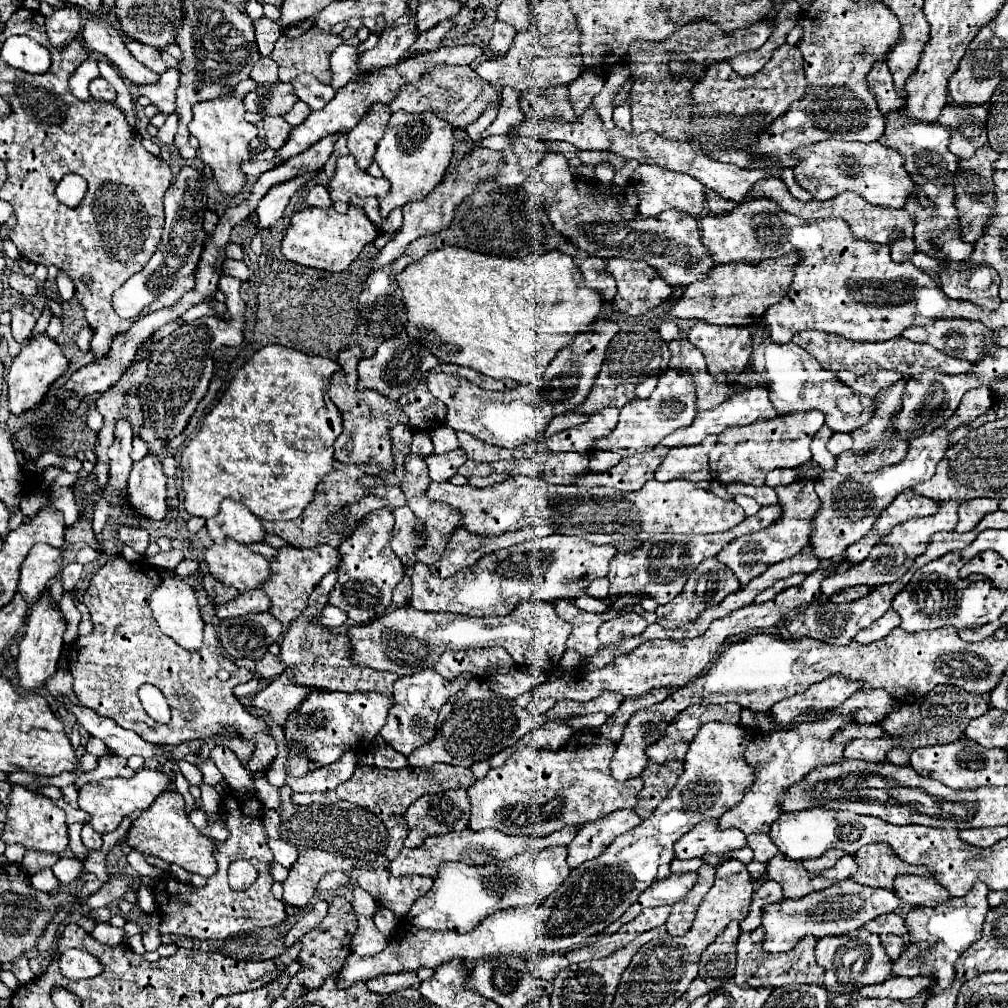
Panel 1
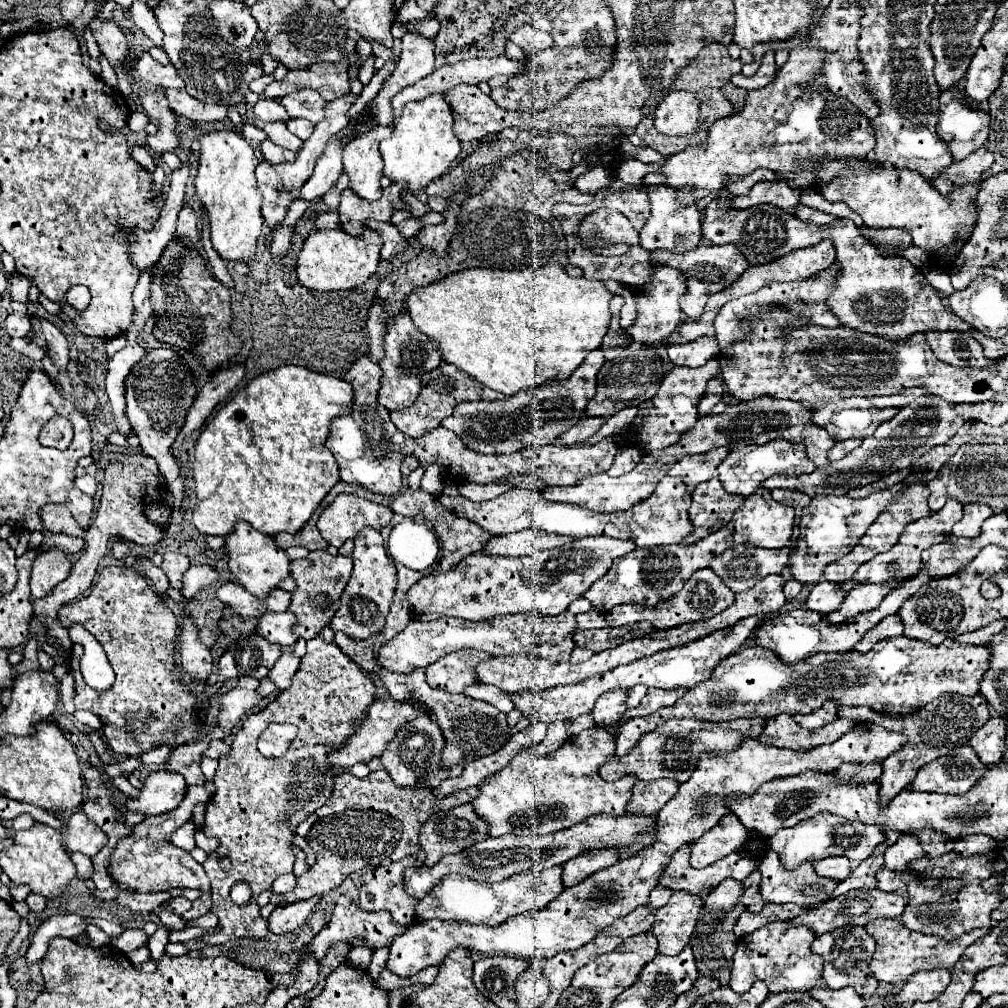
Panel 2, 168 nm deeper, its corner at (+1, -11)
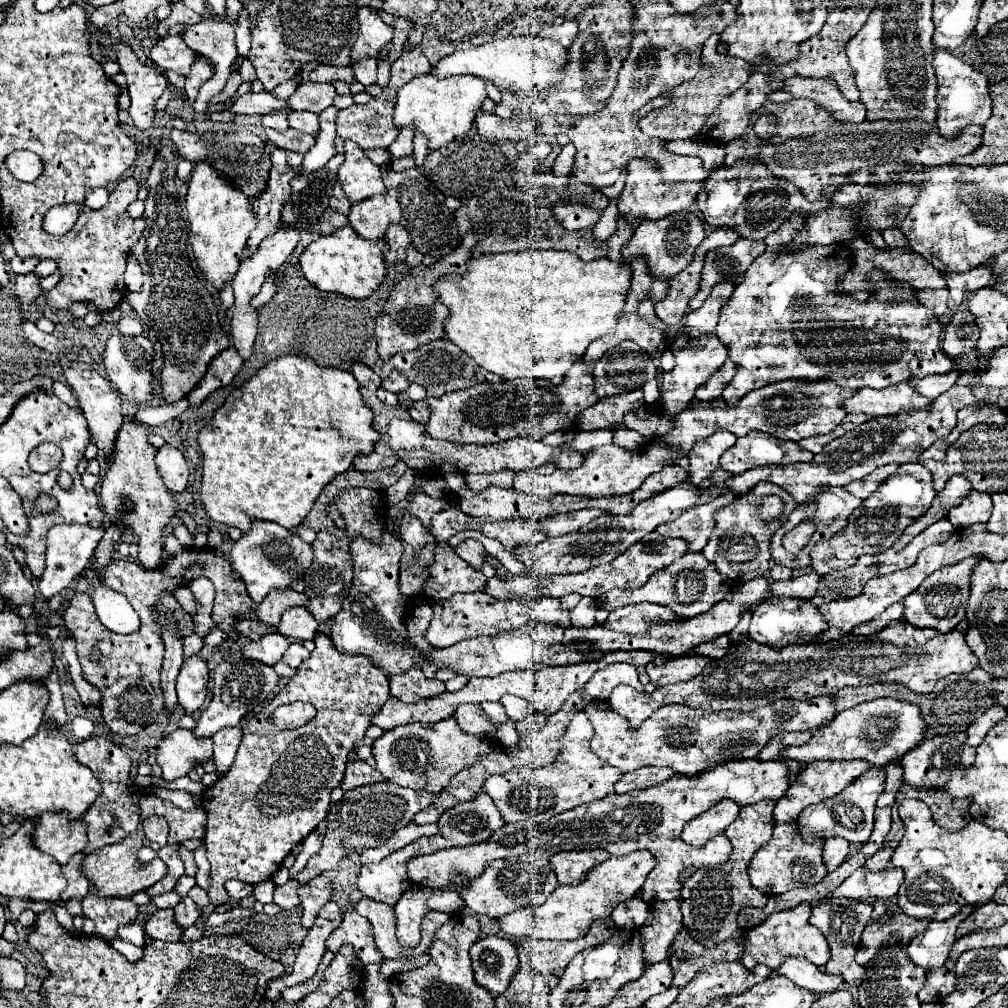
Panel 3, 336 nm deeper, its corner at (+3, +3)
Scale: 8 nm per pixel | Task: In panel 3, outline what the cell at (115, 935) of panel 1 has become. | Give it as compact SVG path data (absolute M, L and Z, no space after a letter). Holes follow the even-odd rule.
M173 909L155 911L145 923L143 923L145 937L159 939L159 941L179 941L181 927L177 927L173 919Z

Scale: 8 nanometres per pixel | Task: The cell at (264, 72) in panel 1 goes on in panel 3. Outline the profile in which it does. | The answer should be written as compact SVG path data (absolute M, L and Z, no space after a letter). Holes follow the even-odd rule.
M279 109L279 111L271 111L271 113L263 115L263 125L271 127L271 129L277 129L277 131L285 131L289 127L289 123L287 123L287 111Z

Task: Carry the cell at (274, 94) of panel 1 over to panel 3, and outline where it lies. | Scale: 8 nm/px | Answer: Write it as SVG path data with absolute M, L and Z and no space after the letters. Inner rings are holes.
M291 127L285 133L277 133L277 129L267 129L267 137L273 145L289 149L289 151L297 151L297 153L307 153L315 143L311 135L303 135Z

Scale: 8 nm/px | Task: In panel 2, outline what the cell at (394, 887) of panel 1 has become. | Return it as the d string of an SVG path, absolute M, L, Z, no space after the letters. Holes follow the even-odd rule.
M419 851L403 861L385 861L377 869L361 875L361 909L389 911L399 925L411 925L417 899L403 887L403 867L421 867L425 853Z

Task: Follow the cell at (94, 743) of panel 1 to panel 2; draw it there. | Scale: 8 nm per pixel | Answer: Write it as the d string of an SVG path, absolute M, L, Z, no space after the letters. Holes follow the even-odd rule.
M165 745L165 747L157 747L157 749L153 749L153 751L147 751L147 753L139 755L139 757L143 759L143 765L163 765L163 763L169 759L169 755L171 755L173 749L175 749L175 747Z

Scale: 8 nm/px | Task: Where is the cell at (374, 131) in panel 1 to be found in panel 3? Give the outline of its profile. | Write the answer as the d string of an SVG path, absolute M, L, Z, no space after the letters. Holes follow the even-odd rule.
M345 141L345 161L339 167L339 181L349 201L385 193L379 165L375 165L355 141Z

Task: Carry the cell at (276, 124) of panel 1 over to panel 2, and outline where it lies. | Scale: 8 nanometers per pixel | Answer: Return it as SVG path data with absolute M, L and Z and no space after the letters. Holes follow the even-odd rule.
M265 139L261 143L261 153L263 153L265 161L271 163L271 165L277 165L277 163L283 163L285 161L285 149L283 147L277 147L275 143L269 143L269 139Z

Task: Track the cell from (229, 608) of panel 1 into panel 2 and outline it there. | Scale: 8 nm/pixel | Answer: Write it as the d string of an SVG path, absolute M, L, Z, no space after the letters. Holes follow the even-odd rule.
M291 611L269 613L259 619L257 633L263 635L271 643L293 647L299 641L299 637L293 633L293 627L295 627L295 615Z

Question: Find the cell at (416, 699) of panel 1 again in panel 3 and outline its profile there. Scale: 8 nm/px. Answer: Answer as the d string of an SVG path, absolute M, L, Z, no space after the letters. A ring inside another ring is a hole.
M443 719L435 725L423 725L423 723L411 723L403 727L395 727L391 731L385 731L375 743L373 743L373 757L377 759L377 771L383 773L389 781L409 787L409 789L425 789L431 793L439 793L449 785L449 779L471 767L473 761L485 753L489 753L493 747L485 745L481 737L461 733L457 721Z

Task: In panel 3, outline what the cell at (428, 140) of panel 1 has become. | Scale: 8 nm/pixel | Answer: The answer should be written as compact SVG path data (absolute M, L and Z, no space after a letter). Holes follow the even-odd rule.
M455 75L455 77L415 77L403 87L397 89L397 103L393 113L393 125L397 131L403 131L405 127L413 127L415 135L427 137L429 151L437 151L443 145L451 143L457 137L463 137L471 131L475 111L483 105L487 97L485 83L479 77L473 75Z

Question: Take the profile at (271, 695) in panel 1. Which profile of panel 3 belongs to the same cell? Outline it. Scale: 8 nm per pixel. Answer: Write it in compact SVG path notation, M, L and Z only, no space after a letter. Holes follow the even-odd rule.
M325 633L315 635L315 649L307 661L297 669L289 683L275 695L275 699L265 705L265 709L243 723L243 739L237 749L237 757L229 771L221 775L213 785L205 787L201 795L201 807L207 813L207 859L211 863L211 887L209 901L213 905L237 907L239 899L233 899L225 883L229 879L239 879L245 883L261 883L269 879L291 853L291 849L301 843L327 815L331 803L331 791L341 783L347 757L365 737L371 717L383 707L389 697L389 679L387 675L363 655L345 655L333 647L333 641ZM307 701L317 709L313 721L301 725L293 731L277 731L267 723L267 717L285 703Z

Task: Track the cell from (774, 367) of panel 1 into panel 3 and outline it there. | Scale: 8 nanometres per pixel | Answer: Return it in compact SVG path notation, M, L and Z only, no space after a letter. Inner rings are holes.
M899 383L887 389L857 389L857 393L843 403L843 409L847 409L847 413L865 413L871 417L879 417L885 413L899 413L907 409L925 409L929 405L931 399L915 393L907 383Z

